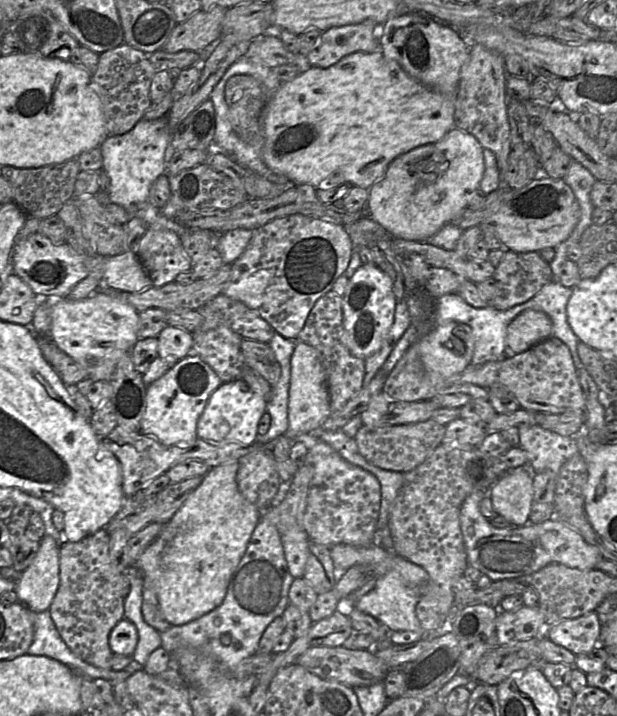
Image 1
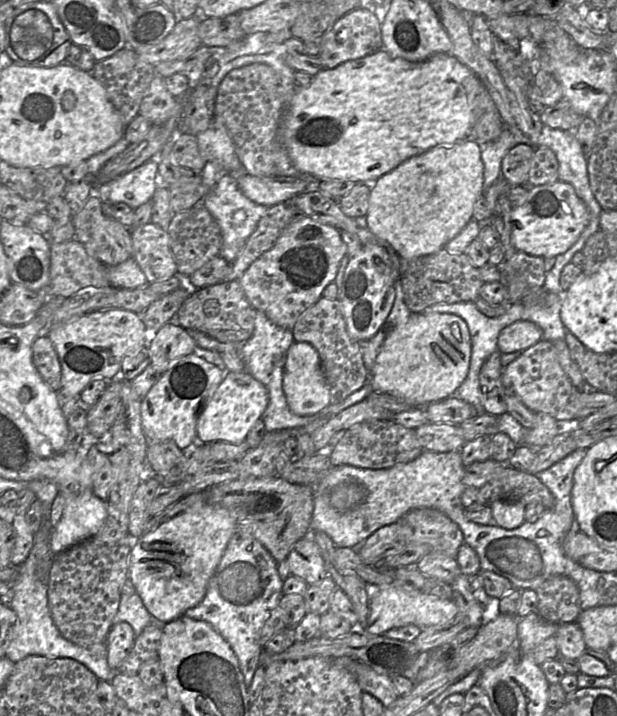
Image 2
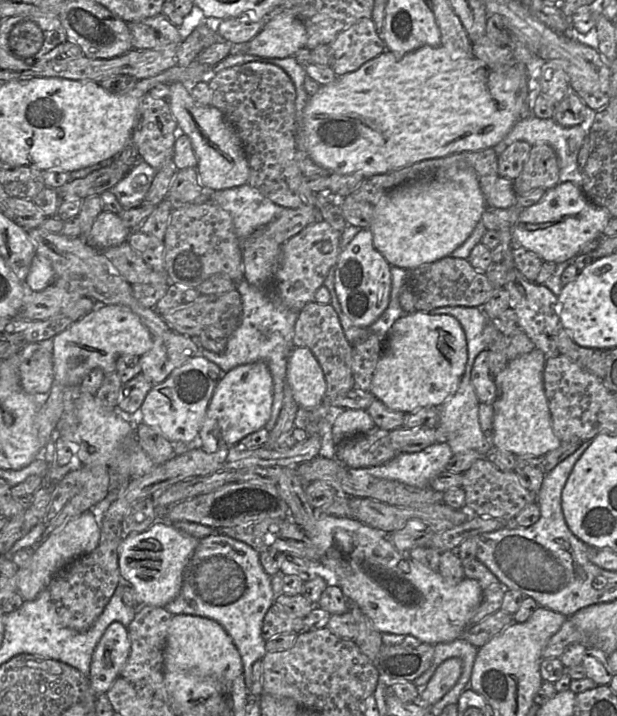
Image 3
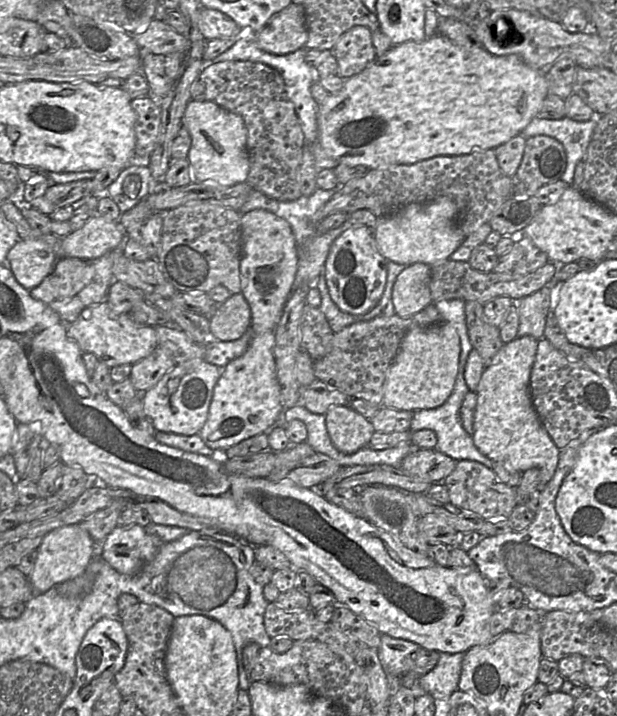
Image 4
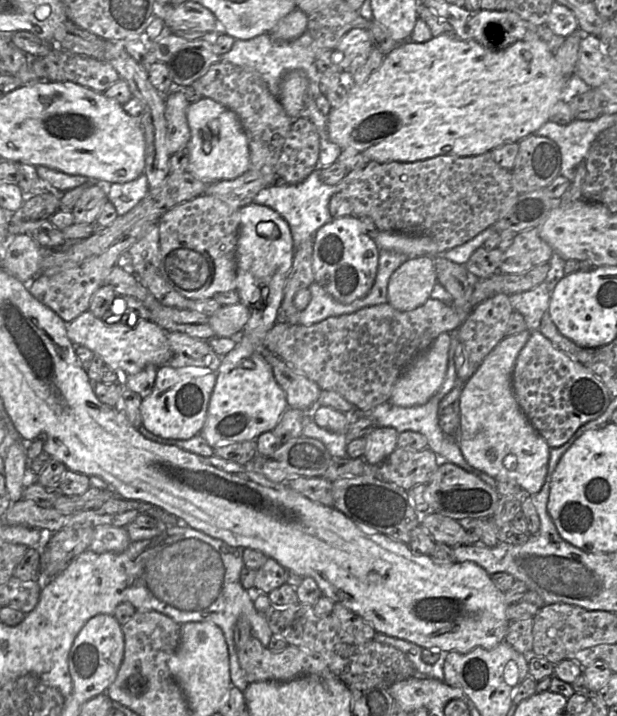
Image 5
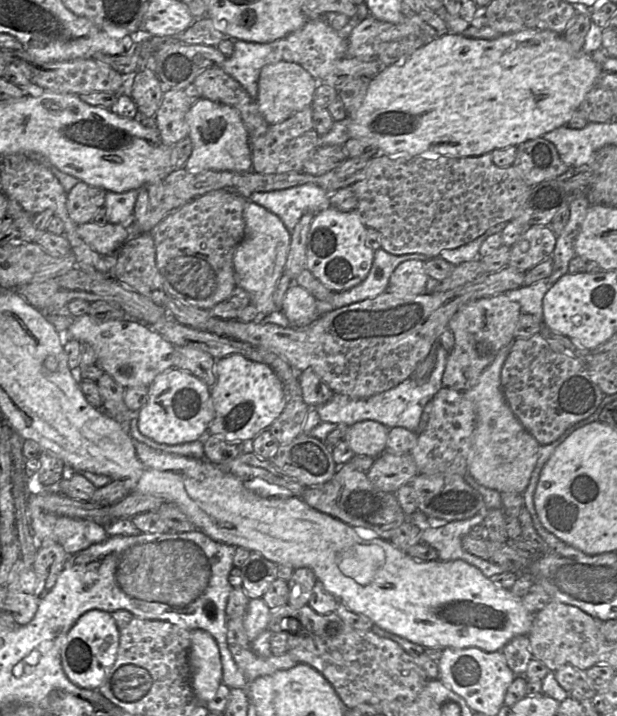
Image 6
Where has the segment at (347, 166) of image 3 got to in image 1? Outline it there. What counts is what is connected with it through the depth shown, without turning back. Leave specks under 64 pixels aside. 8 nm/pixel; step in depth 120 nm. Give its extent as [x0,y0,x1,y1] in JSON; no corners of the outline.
[261,51,456,190]

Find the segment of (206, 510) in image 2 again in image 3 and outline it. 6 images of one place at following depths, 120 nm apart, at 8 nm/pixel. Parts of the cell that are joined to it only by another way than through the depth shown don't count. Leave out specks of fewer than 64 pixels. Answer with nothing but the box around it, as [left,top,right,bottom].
[118,521,199,607]

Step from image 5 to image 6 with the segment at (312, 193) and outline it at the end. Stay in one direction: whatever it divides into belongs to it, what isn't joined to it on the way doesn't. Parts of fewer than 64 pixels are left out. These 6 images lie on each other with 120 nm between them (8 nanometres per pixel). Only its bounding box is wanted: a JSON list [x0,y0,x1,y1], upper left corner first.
[247,184,330,232]

